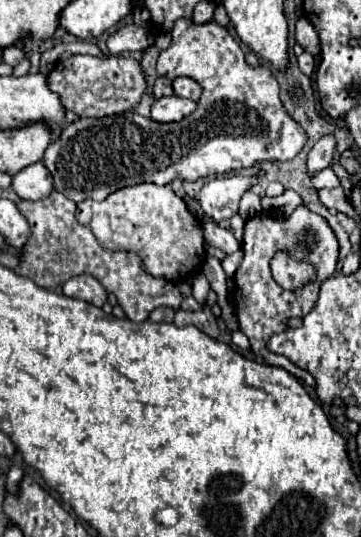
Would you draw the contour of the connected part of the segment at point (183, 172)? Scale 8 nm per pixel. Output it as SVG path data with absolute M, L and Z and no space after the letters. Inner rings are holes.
M179 19L171 31L173 43L161 51L157 61L157 73L169 79L191 77L203 87L197 111L177 123L157 123L145 119L139 113L119 113L103 119L77 119L69 123L63 133L47 147L43 163L53 175L55 191L67 199L79 203L85 199L105 199L117 189L137 183L167 185L175 177L183 181L197 181L207 175L223 175L235 169L247 169L263 161L291 161L307 143L307 131L291 119L279 99L279 85L269 67L251 67L239 43L217 21L197 25L189 19Z

